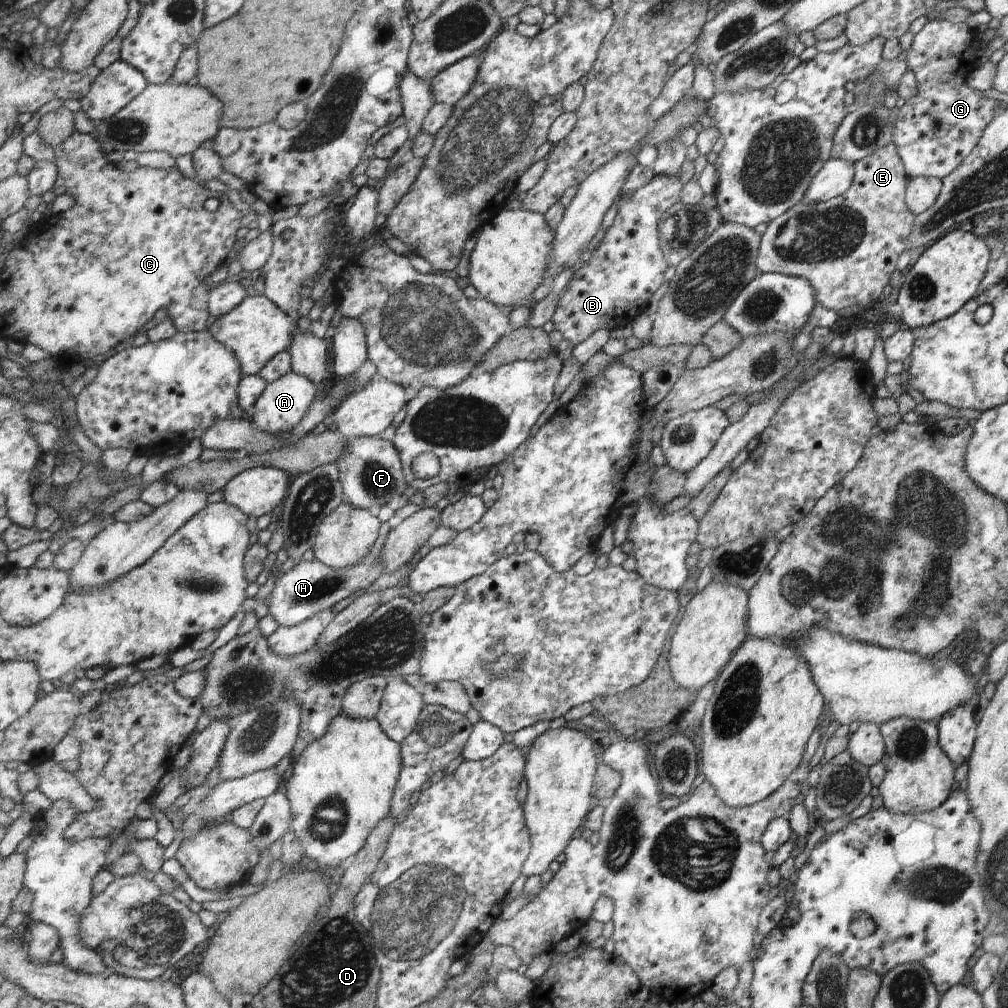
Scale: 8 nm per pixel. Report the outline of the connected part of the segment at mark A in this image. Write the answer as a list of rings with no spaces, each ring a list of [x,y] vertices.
[[[291,371],[279,380],[267,385],[265,392],[253,407],[255,411],[251,416],[251,420],[265,432],[274,435],[283,434],[285,431],[295,429],[304,420],[309,407],[316,400],[315,396],[317,396],[316,383],[305,375]]]

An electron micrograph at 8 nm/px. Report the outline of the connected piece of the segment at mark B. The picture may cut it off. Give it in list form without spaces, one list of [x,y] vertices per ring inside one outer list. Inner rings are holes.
[[[655,174],[647,184],[619,196],[613,224],[606,233],[601,234],[592,247],[588,262],[575,272],[551,320],[553,328],[558,330],[574,347],[597,332],[607,333],[621,324],[632,324],[639,315],[647,312],[649,298],[653,298],[653,294],[661,288],[663,274],[670,266],[660,246],[660,222],[665,213],[681,201],[683,187],[684,183],[679,177]]]

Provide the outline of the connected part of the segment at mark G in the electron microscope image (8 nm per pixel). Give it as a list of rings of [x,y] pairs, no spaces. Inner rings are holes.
[[[927,21],[913,35],[912,43],[905,52],[905,64],[916,80],[915,94],[904,100],[891,124],[891,142],[895,145],[904,171],[909,178],[933,177],[941,180],[964,160],[980,139],[983,129],[993,117],[999,114],[999,101],[984,98],[982,91],[973,90],[965,82],[967,73],[979,65],[977,50],[982,42],[978,38],[978,29],[972,30],[965,23],[949,21]]]

